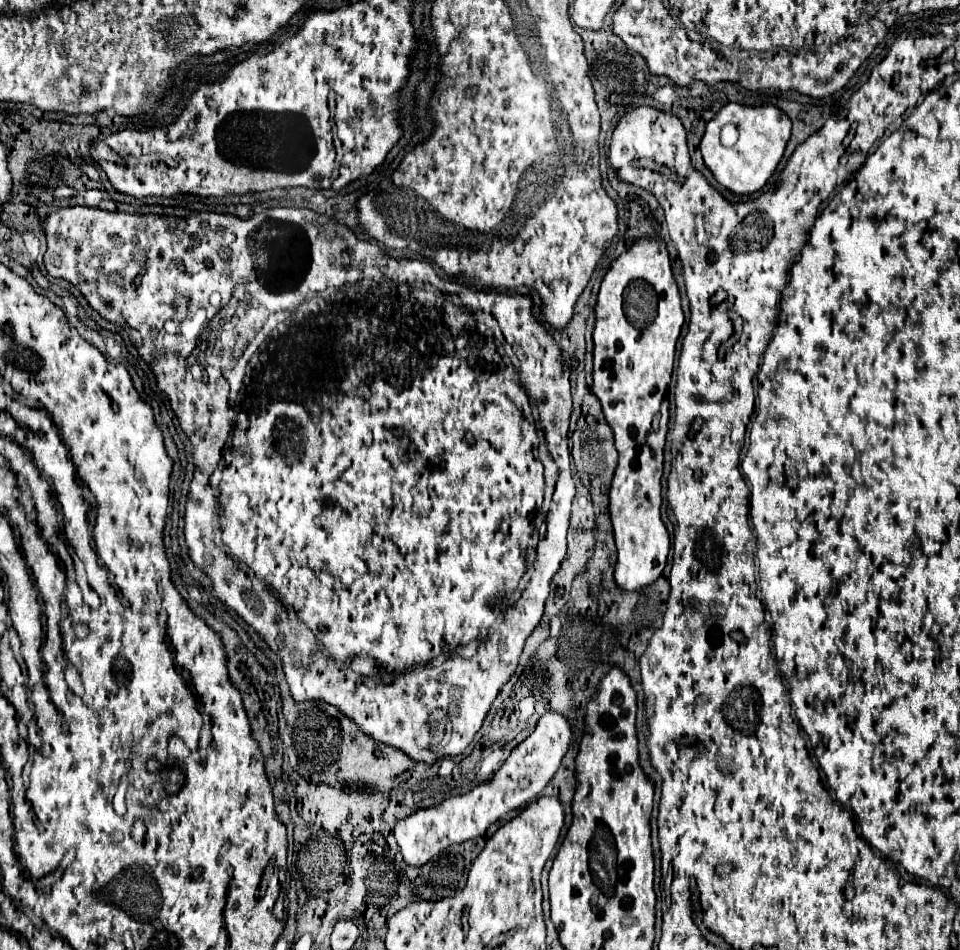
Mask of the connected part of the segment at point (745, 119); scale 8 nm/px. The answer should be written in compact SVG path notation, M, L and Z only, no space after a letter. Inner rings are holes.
M728 103L716 113L712 121L708 121L698 149L702 153L706 167L712 171L714 179L722 187L738 195L750 195L762 189L770 175L774 173L778 161L782 159L784 147L790 139L790 129L792 129L790 119L774 105L744 107L738 103ZM726 123L732 123L738 129L738 141L734 147L724 147L720 143L720 129Z

